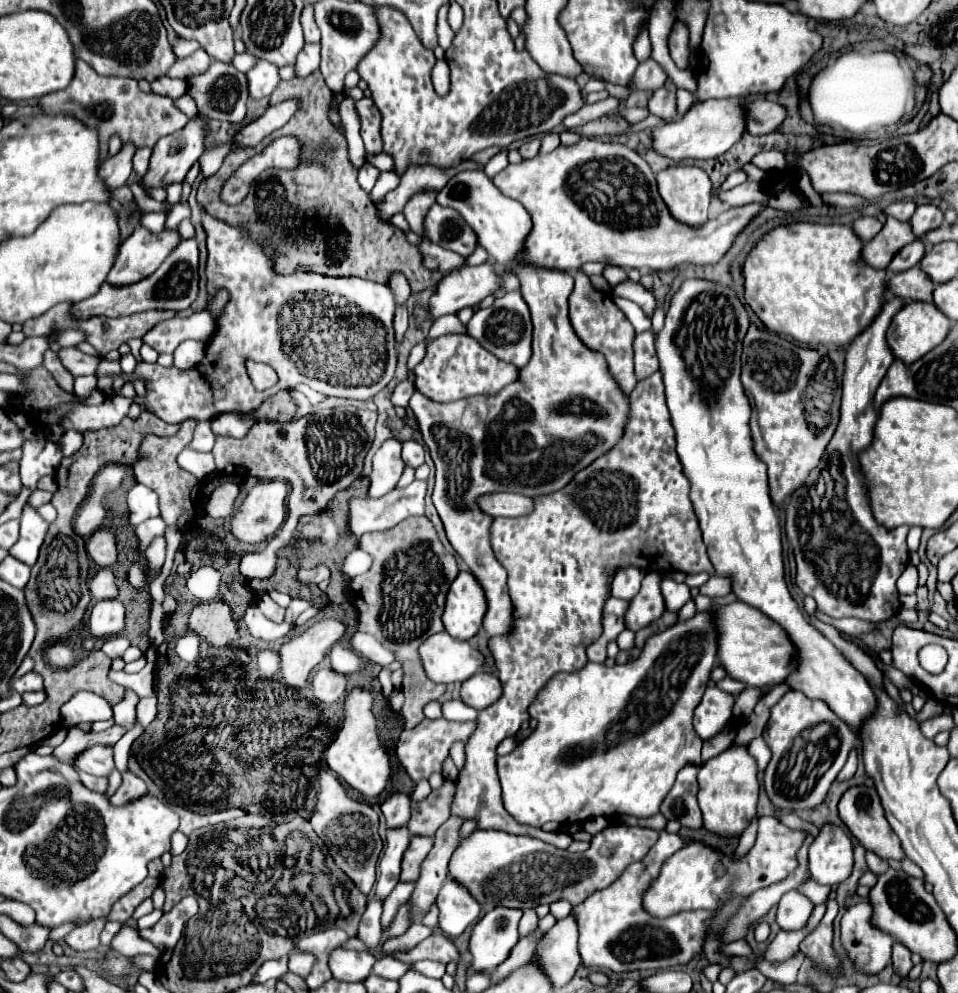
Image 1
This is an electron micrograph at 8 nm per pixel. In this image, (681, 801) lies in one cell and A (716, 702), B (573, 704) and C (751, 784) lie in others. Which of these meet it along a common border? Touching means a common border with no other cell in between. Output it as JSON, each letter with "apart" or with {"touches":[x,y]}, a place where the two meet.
{"A":"apart","B":{"touches":[674,781]},"C":{"touches":[696,796]}}

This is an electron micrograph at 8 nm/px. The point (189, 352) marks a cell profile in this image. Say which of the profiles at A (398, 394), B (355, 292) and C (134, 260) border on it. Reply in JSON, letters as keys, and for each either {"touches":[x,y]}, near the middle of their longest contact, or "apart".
{"A":"apart","B":{"touches":[193,366]},"C":"apart"}

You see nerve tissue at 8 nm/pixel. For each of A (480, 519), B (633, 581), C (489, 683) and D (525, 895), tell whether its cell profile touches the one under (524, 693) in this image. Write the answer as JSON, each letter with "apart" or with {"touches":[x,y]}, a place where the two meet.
{"A":{"touches":[610,376]},"B":{"touches":[629,566]},"C":{"touches":[498,697]},"D":{"touches":[524,835]}}

